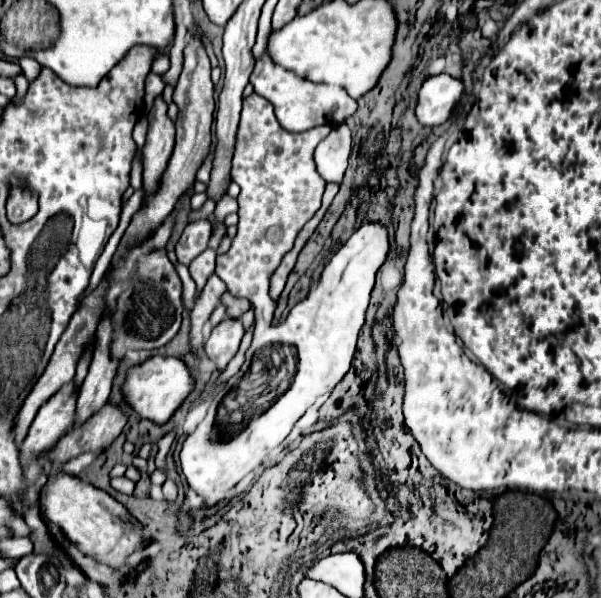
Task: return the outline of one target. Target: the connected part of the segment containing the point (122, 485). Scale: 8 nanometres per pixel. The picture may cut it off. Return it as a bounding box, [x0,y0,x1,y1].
[110,476,134,494]

